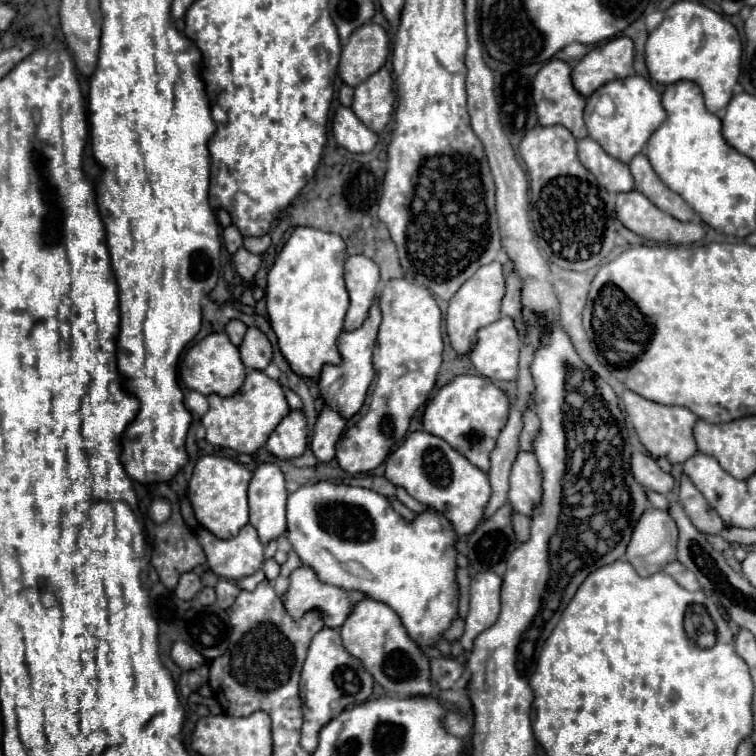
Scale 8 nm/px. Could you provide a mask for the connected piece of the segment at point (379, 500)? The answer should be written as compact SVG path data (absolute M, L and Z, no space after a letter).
M305 484L289 494L287 500L287 538L293 544L301 562L313 568L321 582L341 586L343 590L355 590L355 576L373 578L375 590L369 594L375 600L385 602L395 610L395 614L399 614L409 638L417 646L435 646L443 638L443 632L455 620L459 606L459 586L455 580L455 544L459 536L455 534L445 514L427 508L423 510L423 514L415 514L415 518L407 522L391 508L385 496L367 488L349 488L347 492L337 492L335 498L321 496L325 494L321 494L319 488L313 488L313 484Z

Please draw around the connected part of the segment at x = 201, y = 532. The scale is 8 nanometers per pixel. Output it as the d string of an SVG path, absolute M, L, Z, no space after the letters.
M251 524L243 526L243 530L229 540L221 540L205 528L197 530L197 538L205 550L209 570L219 578L239 580L257 572L263 564L263 544Z

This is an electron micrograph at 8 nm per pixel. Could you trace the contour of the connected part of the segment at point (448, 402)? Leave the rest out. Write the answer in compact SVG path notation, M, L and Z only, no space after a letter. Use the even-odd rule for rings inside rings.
M457 376L427 404L423 426L429 434L443 438L453 450L459 450L459 454L463 454L473 466L487 472L489 454L495 448L497 436L507 422L507 414L509 398L497 384L485 380L483 376Z

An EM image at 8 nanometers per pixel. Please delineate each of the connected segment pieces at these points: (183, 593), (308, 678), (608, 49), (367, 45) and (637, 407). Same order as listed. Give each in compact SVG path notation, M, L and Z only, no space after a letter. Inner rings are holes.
M185 572L179 578L179 584L175 588L175 596L181 600L193 600L201 588L203 586L201 586L199 576L195 572Z
M323 628L311 640L303 670L301 670L301 700L303 700L303 728L301 728L301 746L313 754L319 744L319 730L331 720L337 718L347 704L361 704L373 692L373 678L367 674L363 664L351 656L343 644L337 628Z
M619 36L585 54L573 66L571 78L579 94L591 96L605 82L625 78L629 74L633 74L633 42Z
M363 24L349 36L339 60L339 76L349 86L359 86L387 60L389 38L379 24Z
M631 390L623 392L623 404L625 412L637 432L639 442L649 450L653 458L667 458L671 464L683 464L687 458L691 458L697 452L697 444L693 438L693 426L697 422L697 416L685 408L685 406L663 406L657 402L651 402Z

